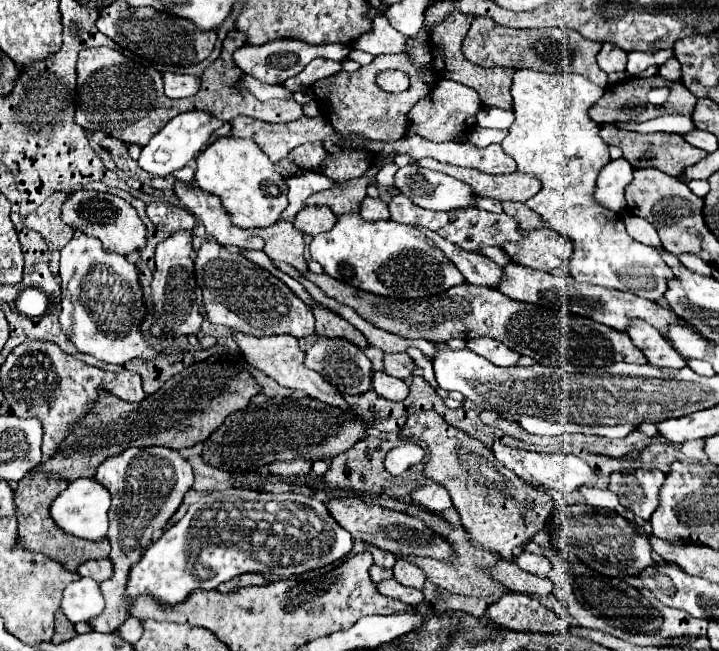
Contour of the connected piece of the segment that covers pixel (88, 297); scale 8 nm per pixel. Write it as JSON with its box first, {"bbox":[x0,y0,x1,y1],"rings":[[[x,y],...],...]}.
{"bbox":[60,232,182,364],"rings":[[[76,232],[74,238],[60,250],[60,288],[62,314],[60,324],[64,334],[84,354],[110,364],[126,364],[130,360],[154,360],[158,354],[174,354],[182,348],[150,346],[140,326],[146,316],[146,302],[138,280],[138,266],[126,256],[104,250],[102,242]]]}

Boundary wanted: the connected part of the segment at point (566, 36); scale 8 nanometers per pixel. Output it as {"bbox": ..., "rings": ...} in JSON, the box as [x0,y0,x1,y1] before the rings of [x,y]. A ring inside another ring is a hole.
{"bbox":[462,16,608,86],"rings":[[[476,16],[464,42],[462,54],[470,62],[484,68],[512,68],[514,70],[529,69],[538,72],[574,72],[586,76],[590,82],[598,86],[606,86],[608,76],[598,68],[596,54],[600,52],[600,42],[586,40],[582,34],[570,28],[540,28],[540,30],[514,30],[492,22],[488,16]],[[540,32],[540,40],[536,36]]]}

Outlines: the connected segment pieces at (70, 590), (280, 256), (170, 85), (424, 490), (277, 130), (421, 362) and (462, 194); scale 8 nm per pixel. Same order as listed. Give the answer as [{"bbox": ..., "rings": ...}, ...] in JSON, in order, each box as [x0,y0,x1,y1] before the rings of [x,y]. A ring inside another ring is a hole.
[{"bbox":[60,578,104,624],"rings":[[[80,578],[72,582],[62,592],[60,608],[72,624],[96,618],[104,610],[104,598],[100,592],[100,584],[94,582],[92,578]]]},{"bbox":[254,220,308,272],"rings":[[[280,220],[268,228],[255,229],[254,234],[266,240],[264,252],[268,254],[268,258],[286,262],[292,268],[296,268],[298,272],[308,270],[306,260],[304,260],[304,246],[306,246],[304,234],[300,234],[292,226],[292,222]]]},{"bbox":[163,72,200,99],"rings":[[[166,72],[166,74],[163,74],[163,82],[164,93],[172,99],[190,97],[200,90],[200,84],[198,84],[196,76]]]},{"bbox":[412,484,452,512],"rings":[[[438,484],[422,486],[422,488],[414,490],[412,492],[412,500],[422,504],[426,510],[434,510],[434,512],[442,512],[446,508],[452,508],[448,492],[442,486],[438,486]]]},{"bbox":[230,116,340,164],"rings":[[[238,116],[232,122],[232,130],[230,136],[234,138],[250,138],[254,140],[264,154],[268,154],[272,164],[278,164],[280,160],[284,160],[292,148],[306,144],[306,142],[322,142],[326,136],[330,136],[334,142],[340,142],[340,136],[336,132],[332,132],[332,124],[324,118],[324,116],[316,116],[316,118],[298,118],[294,122],[286,122],[286,124],[270,124],[270,122],[262,122],[262,120],[254,120],[248,116]]]},{"bbox":[406,347,437,388],"rings":[[[415,347],[407,349],[406,353],[414,360],[414,363],[422,369],[422,375],[426,381],[432,386],[437,388],[437,382],[434,375],[434,369],[431,360],[425,356],[421,350]]]},{"bbox":[394,164,476,212],"rings":[[[416,164],[402,166],[396,172],[394,182],[404,196],[408,196],[416,206],[426,210],[448,212],[476,206],[476,194],[468,184],[448,174],[420,168]]]}]

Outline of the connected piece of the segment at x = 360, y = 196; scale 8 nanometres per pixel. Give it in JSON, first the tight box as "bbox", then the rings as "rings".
{"bbox":[304,166,378,216],"rings":[[[372,166],[358,178],[336,182],[334,188],[308,196],[308,200],[304,200],[304,206],[328,206],[336,216],[358,212],[362,200],[366,198],[366,188],[376,184],[376,174],[378,168]]]}

